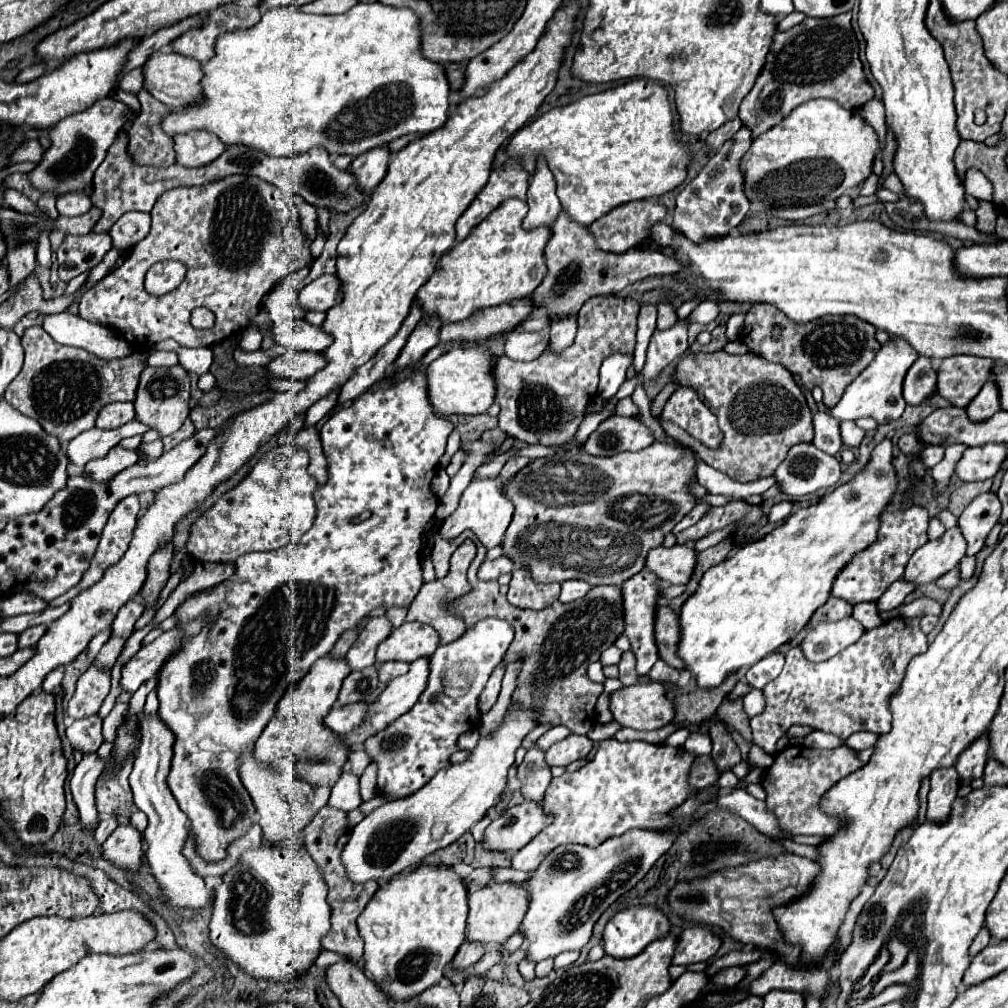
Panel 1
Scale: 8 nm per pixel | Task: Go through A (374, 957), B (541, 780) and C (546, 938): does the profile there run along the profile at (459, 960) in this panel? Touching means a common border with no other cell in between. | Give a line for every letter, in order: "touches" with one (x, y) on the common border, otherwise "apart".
A: touches (457, 950)
B: apart
C: apart

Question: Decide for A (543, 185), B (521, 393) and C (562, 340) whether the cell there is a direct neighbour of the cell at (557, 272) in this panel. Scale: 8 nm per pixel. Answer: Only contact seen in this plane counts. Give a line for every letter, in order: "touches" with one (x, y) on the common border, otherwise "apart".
A: touches (557, 217)
B: touches (592, 297)
C: touches (565, 317)

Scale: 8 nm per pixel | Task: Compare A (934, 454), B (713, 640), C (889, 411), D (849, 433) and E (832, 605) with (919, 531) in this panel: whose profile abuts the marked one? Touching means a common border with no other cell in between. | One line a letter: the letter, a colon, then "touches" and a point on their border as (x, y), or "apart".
A: apart
B: touches (857, 552)
C: apart
D: apart
E: touches (842, 599)

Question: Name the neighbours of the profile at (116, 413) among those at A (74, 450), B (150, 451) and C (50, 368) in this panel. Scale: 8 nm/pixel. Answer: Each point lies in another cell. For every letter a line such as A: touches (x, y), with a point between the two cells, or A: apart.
A: touches (114, 428)
B: apart
C: touches (109, 403)

